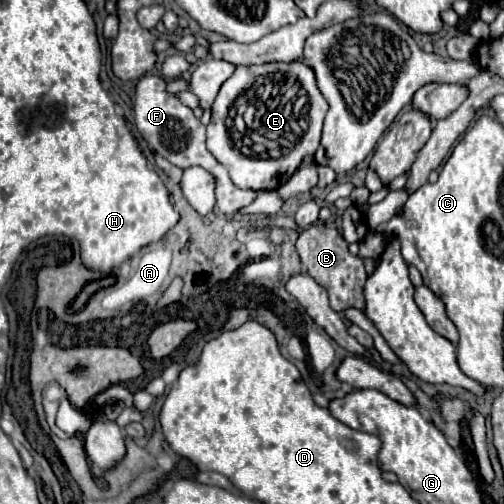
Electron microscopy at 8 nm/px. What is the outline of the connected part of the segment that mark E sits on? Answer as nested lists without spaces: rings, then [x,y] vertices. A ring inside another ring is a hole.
[[[300,60],[294,64],[272,62],[272,64],[260,64],[260,66],[238,66],[232,78],[228,78],[222,84],[212,104],[212,122],[208,124],[208,150],[216,156],[218,162],[222,162],[228,168],[230,178],[238,188],[274,190],[282,186],[296,172],[296,168],[300,166],[306,154],[316,152],[320,144],[320,132],[322,132],[322,122],[326,112],[328,112],[328,102],[324,100],[324,96],[316,86],[314,72],[308,66],[304,66]],[[240,94],[244,96],[248,94],[250,104],[254,104],[254,124],[246,126],[246,134],[250,142],[244,142],[242,136],[232,138],[232,134],[228,134],[228,128],[226,128],[228,112]],[[302,94],[308,94],[308,100],[302,100]],[[296,102],[298,102],[298,112],[294,110]],[[252,156],[258,156],[258,158],[252,158]]]

